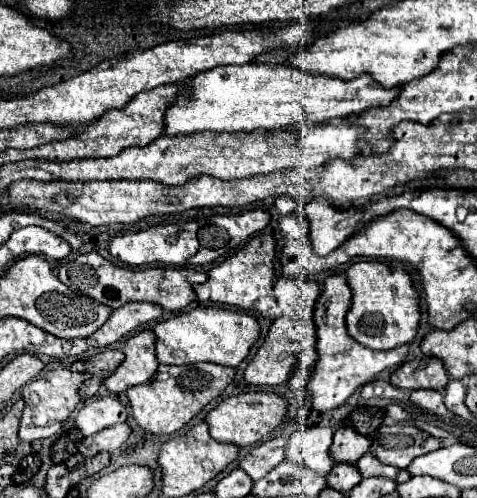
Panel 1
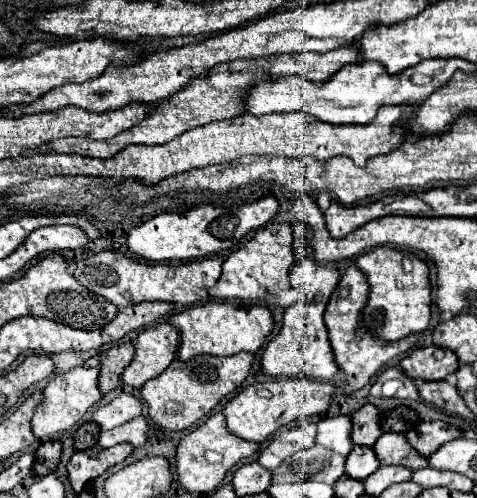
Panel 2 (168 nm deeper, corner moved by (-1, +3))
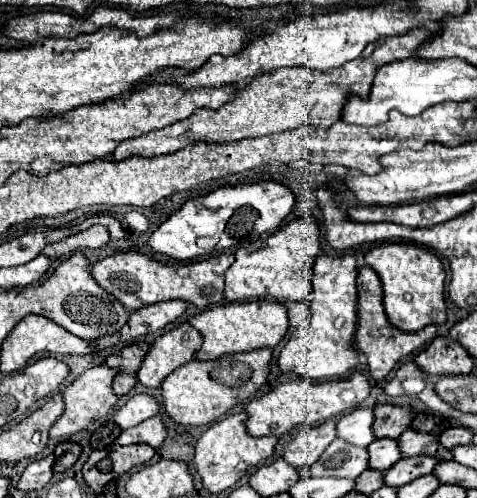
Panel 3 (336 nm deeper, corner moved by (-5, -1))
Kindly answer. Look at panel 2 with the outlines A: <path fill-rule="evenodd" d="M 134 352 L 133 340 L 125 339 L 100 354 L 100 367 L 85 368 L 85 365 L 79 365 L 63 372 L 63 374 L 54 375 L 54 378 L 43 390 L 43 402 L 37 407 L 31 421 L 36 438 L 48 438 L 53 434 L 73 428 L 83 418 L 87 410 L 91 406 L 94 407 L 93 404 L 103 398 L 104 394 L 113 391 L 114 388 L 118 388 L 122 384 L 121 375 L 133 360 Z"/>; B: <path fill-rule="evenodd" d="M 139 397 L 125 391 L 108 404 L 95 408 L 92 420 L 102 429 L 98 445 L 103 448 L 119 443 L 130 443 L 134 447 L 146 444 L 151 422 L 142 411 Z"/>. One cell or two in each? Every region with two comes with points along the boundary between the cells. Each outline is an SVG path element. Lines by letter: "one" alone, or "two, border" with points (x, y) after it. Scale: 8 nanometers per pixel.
A: two, border (100, 367), (97, 376), (97, 386), (103, 394)
B: two, border (142, 414), (120, 425), (102, 430)

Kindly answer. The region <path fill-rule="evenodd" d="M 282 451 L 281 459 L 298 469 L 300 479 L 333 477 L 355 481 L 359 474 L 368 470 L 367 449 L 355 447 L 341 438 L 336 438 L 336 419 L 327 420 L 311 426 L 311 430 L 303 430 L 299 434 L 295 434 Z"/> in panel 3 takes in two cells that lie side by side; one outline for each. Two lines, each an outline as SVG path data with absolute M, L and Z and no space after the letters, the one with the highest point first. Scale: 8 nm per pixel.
M336 419L311 426L311 430L303 430L291 437L283 447L281 459L295 469L312 466L335 437Z
M336 438L312 466L298 469L300 479L333 477L354 480L368 470L369 456L366 448Z

